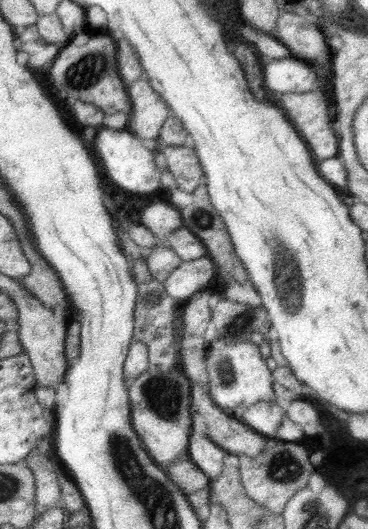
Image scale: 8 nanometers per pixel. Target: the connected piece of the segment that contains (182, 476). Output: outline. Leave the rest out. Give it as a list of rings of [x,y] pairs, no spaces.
[[[177,459],[175,463],[171,463],[169,467],[165,467],[165,473],[167,477],[171,479],[171,483],[181,489],[185,495],[191,495],[191,493],[197,493],[205,487],[209,487],[209,479],[187,459]]]

